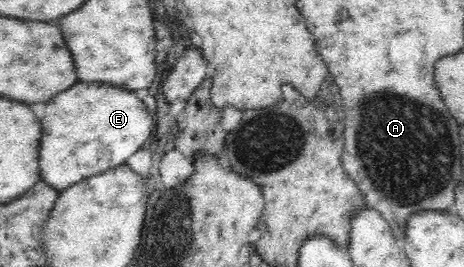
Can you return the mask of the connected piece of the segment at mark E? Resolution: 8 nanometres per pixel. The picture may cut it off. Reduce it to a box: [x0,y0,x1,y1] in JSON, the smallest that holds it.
[41,83,151,189]

